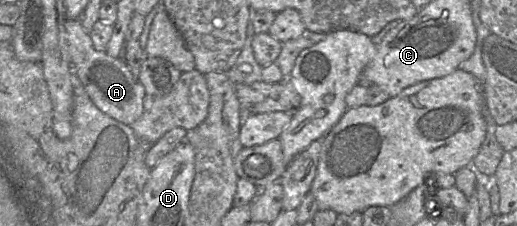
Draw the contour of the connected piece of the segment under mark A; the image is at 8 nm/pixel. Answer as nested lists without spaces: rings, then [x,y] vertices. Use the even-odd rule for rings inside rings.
[[[67,18],[65,21],[66,41],[73,69],[84,86],[92,102],[103,113],[117,121],[131,126],[143,113],[143,101],[146,95],[140,83],[128,65],[120,57],[110,56],[106,50],[98,50],[81,21]]]

